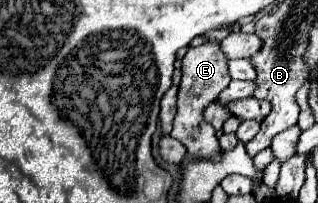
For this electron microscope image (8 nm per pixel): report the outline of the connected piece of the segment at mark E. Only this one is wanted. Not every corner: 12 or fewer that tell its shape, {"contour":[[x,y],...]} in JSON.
{"contour":[[219,44],[189,48],[181,62],[171,136],[193,158],[219,142],[203,110],[231,82]]}

